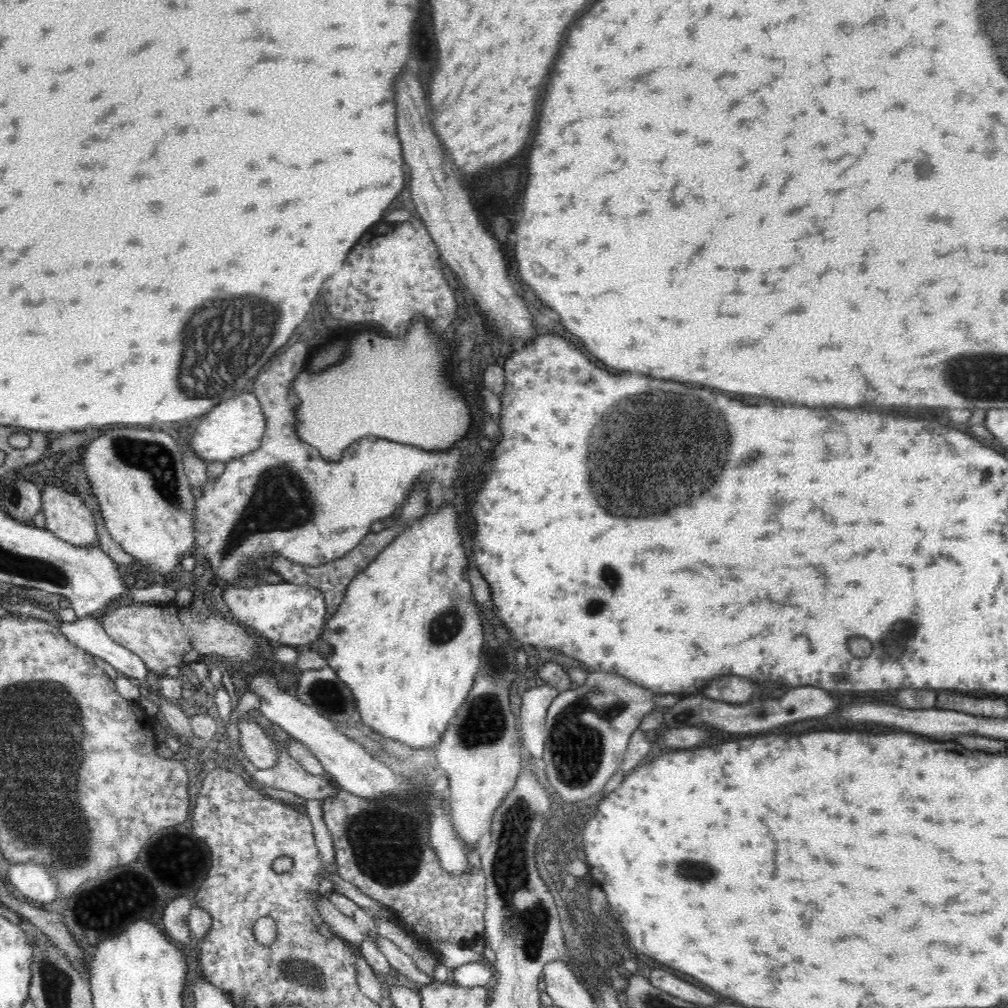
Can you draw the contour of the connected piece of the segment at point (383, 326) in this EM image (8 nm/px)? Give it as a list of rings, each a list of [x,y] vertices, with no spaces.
[[[417,216],[396,224],[378,222],[374,228],[370,228],[366,236],[362,236],[362,240],[350,252],[348,262],[342,266],[340,274],[346,280],[334,280],[332,276],[326,282],[326,288],[322,288],[320,296],[326,302],[332,318],[348,322],[350,320],[366,322],[367,327],[380,329],[392,338],[404,338],[408,328],[412,326],[412,320],[426,321],[431,333],[440,335],[458,318],[458,306],[460,306],[454,291],[450,289],[450,284],[443,275],[440,257],[440,251],[427,226]]]

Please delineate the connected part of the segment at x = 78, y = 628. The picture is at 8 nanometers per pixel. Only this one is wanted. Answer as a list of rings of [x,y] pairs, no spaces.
[[[84,617],[74,622],[61,622],[58,630],[72,644],[104,659],[120,674],[142,685],[149,681],[151,675],[146,663],[137,654],[113,641],[102,626],[101,618]]]

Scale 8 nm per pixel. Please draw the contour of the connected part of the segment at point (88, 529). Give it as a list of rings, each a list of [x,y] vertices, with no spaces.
[[[49,486],[42,492],[46,528],[74,545],[90,545],[97,540],[94,515],[80,496]]]

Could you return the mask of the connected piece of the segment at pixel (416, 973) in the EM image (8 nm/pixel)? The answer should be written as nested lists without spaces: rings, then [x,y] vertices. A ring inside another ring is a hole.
[[[378,934],[374,938],[374,945],[380,947],[380,953],[387,958],[387,965],[394,967],[398,974],[404,974],[410,981],[416,982],[418,986],[428,986],[428,984],[435,984],[436,980],[434,977],[426,975],[418,966],[412,957],[404,953],[400,947],[394,945],[386,937]]]

